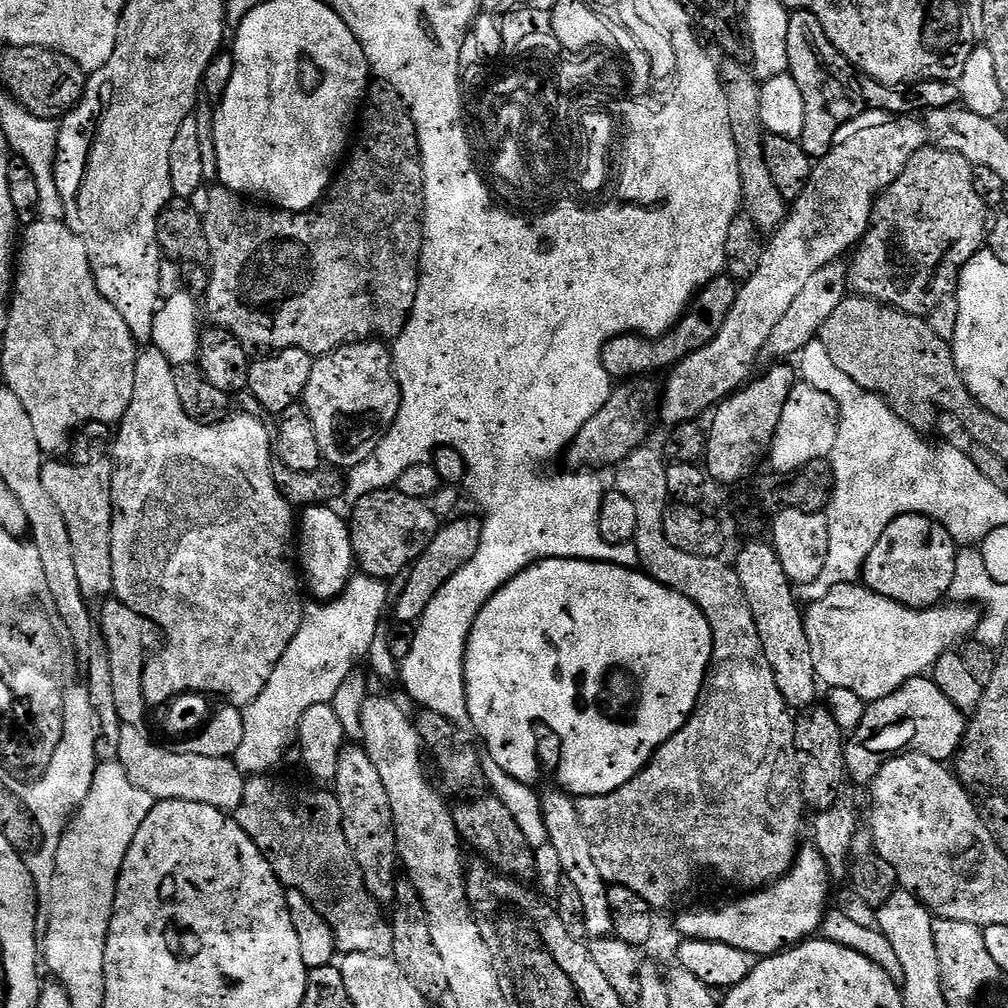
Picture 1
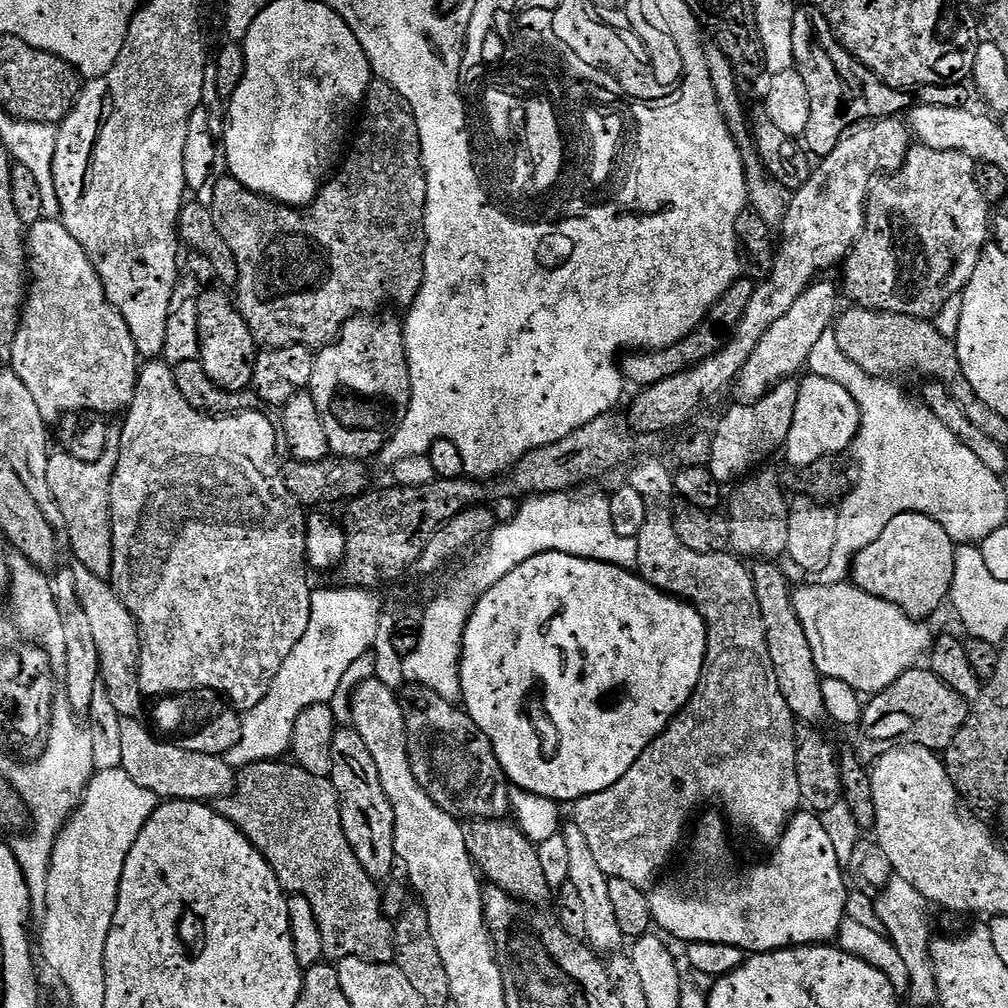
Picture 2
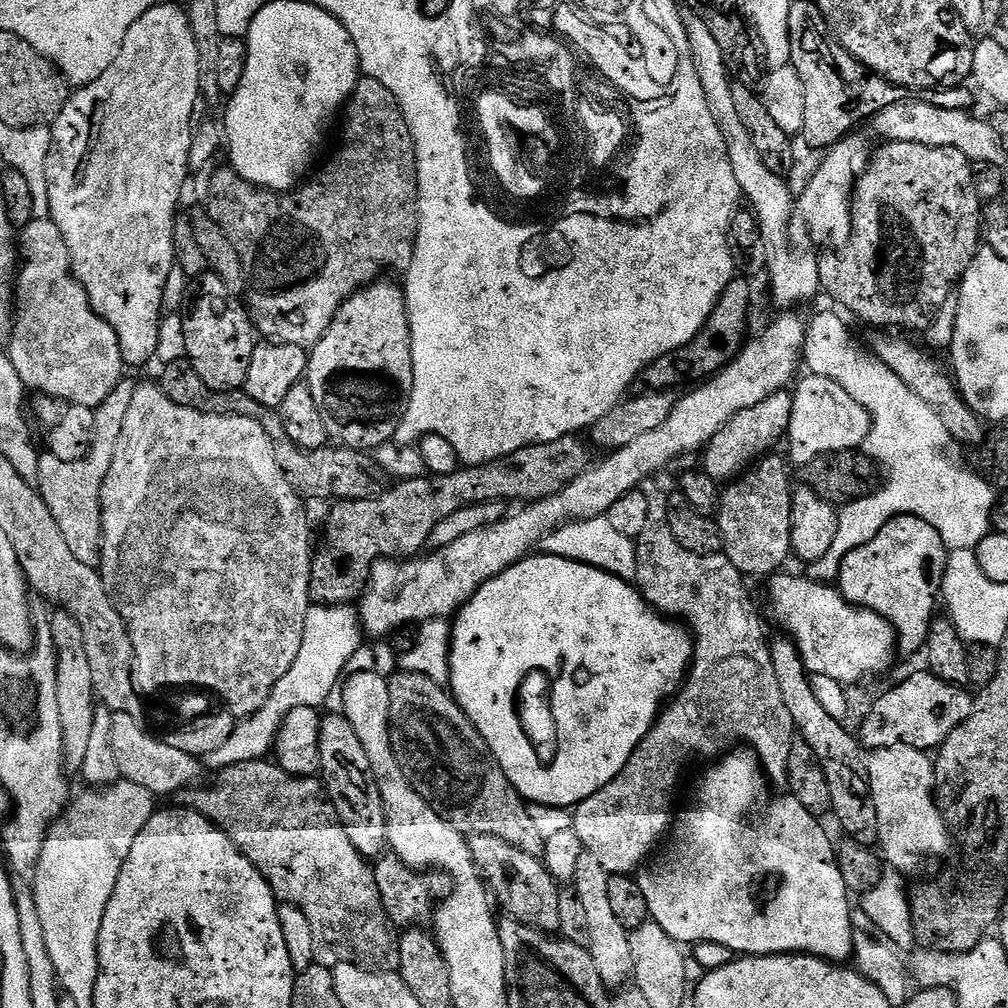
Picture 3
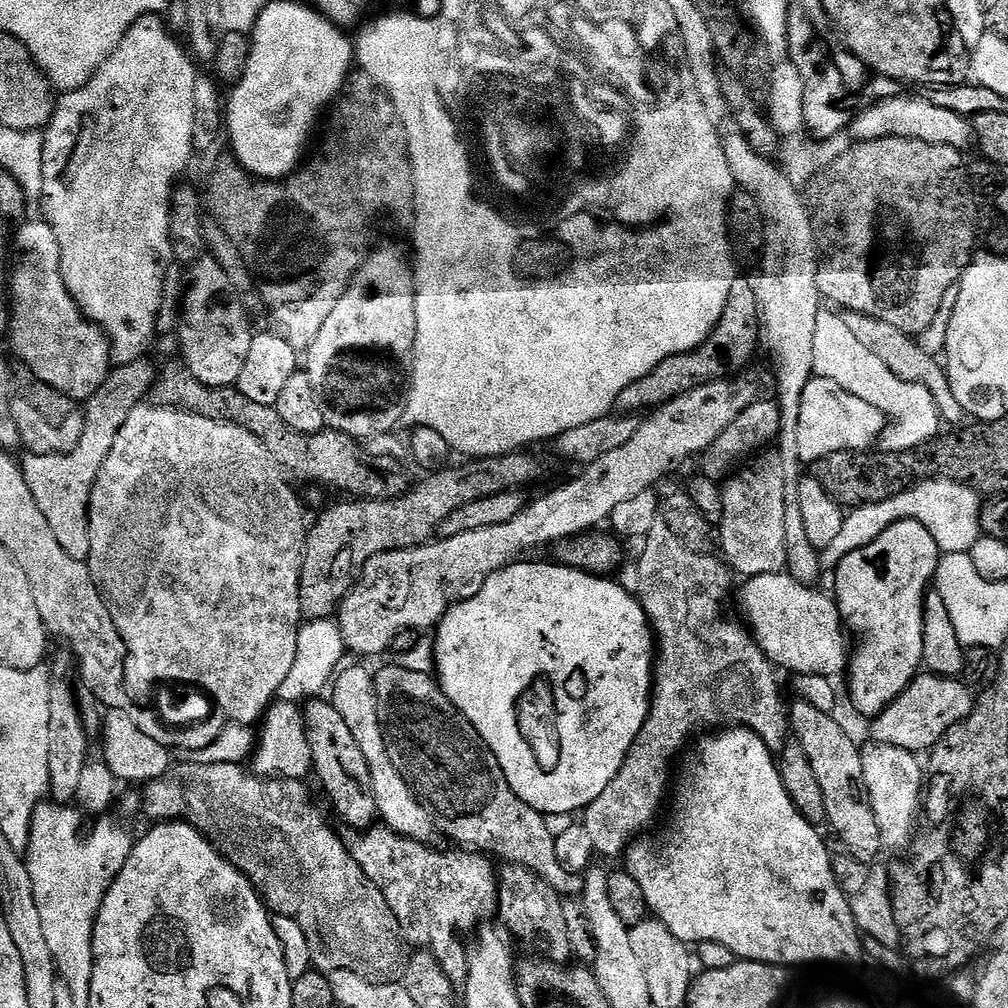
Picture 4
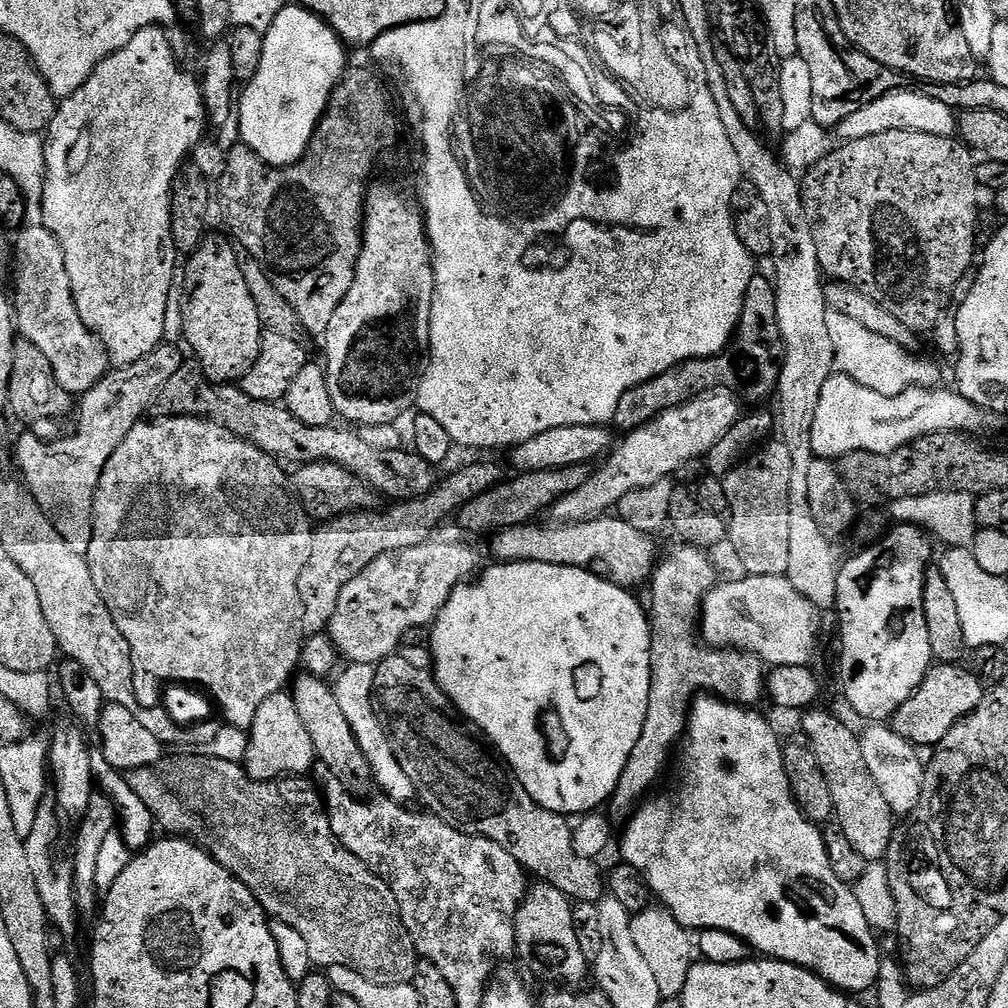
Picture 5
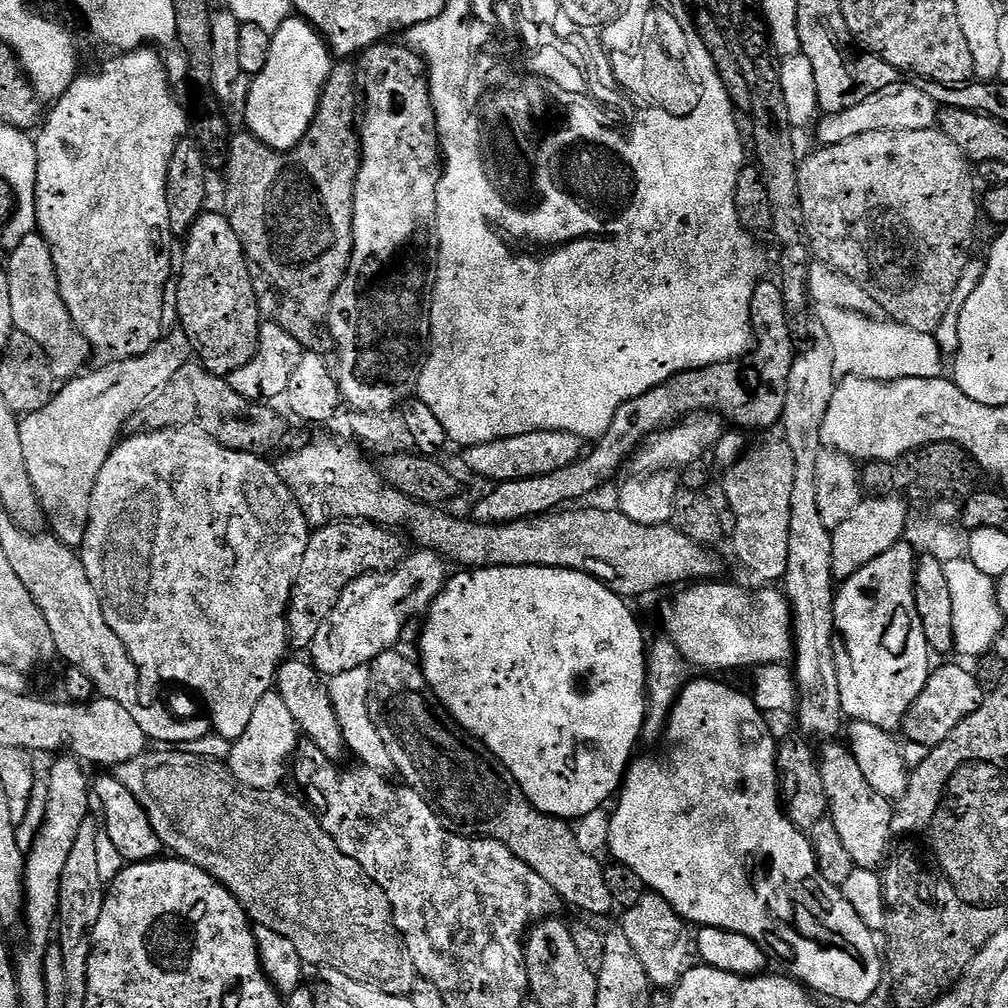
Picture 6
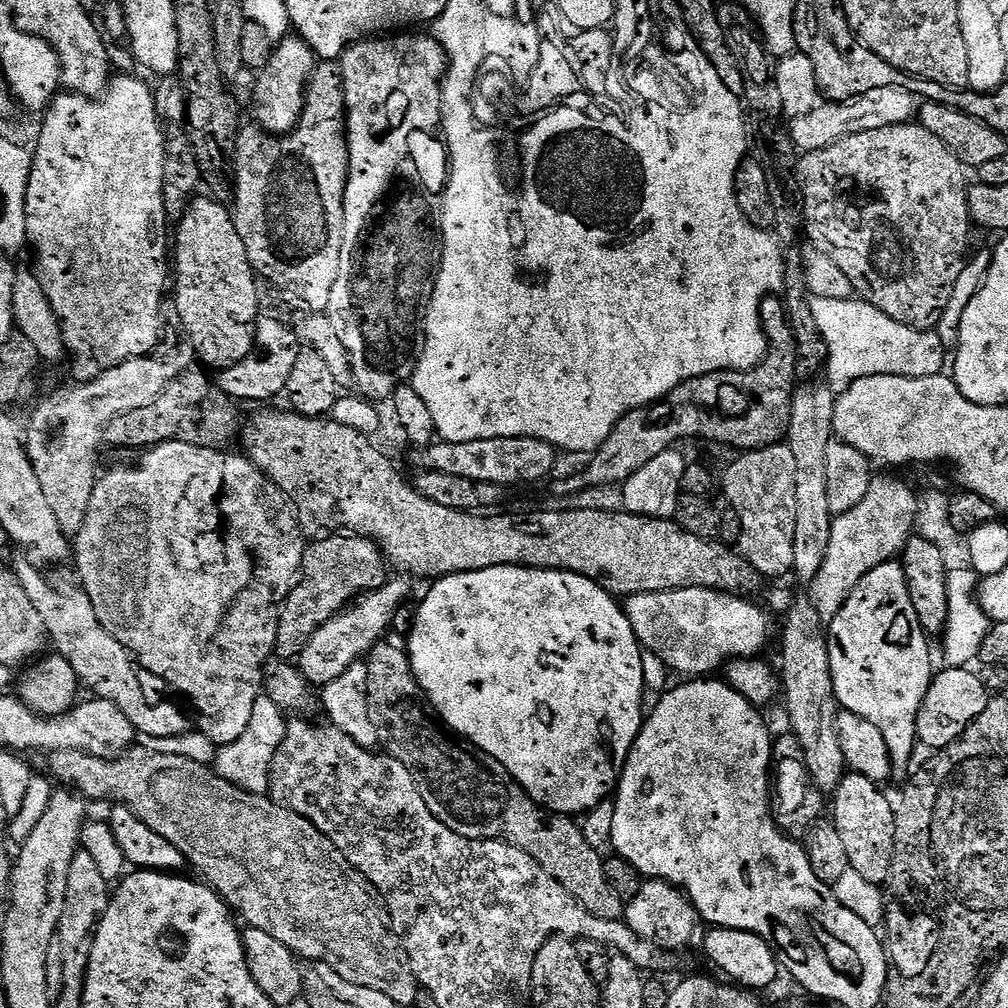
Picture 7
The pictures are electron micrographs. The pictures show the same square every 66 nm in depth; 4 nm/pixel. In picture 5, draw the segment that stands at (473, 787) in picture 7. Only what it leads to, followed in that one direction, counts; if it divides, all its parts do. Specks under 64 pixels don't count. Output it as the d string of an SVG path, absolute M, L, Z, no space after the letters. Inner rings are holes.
M403 654L388 656L381 664L375 665L375 670L372 702L376 706L376 716L380 719L384 733L394 750L394 758L398 758L398 766L406 770L406 778L410 778L410 782L416 787L419 803L424 803L423 807L431 815L437 816L454 830L498 842L498 846L502 846L506 854L510 854L524 867L525 873L532 875L533 872L537 881L554 885L558 890L562 890L562 894L566 894L569 900L596 904L605 895L606 880L602 872L600 876L599 870L596 869L596 860L582 858L574 850L569 821L556 812L538 806L525 794L523 788L513 783L505 765L457 715L452 701L429 673L427 676L426 673L420 672L419 666L411 664Z

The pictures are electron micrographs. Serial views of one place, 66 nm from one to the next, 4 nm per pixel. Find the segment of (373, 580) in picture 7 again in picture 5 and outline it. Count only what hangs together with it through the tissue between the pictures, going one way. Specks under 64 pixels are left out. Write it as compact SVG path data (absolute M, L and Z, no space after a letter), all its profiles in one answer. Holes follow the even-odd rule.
M468 464L448 477L441 479L431 492L421 499L406 500L393 503L385 512L365 510L349 512L347 516L337 516L334 520L321 523L315 529L310 558L306 558L306 566L298 578L298 594L300 595L299 611L302 613L302 628L308 634L320 634L325 631L334 614L334 606L338 606L338 598L342 594L342 586L350 582L376 556L387 552L397 552L410 546L429 543L432 531L444 519L455 517L466 502L478 498L478 494L486 494L494 486L498 486L506 478L496 464Z

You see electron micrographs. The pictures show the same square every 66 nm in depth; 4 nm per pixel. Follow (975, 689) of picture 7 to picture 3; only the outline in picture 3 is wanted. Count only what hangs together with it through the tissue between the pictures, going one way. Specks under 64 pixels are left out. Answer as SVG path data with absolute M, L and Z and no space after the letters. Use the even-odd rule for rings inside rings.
M927 670L916 672L896 684L885 696L876 700L868 712L858 739L865 749L875 750L890 746L910 746L921 750L936 750L958 725L972 717L974 696L959 684L947 684Z

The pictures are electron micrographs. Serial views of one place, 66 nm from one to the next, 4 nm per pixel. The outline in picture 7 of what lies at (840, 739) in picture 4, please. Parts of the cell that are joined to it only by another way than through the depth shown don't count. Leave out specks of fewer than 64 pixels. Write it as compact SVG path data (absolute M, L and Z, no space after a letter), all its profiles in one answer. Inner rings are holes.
M849 771L842 775L830 800L830 819L838 826L838 834L846 849L848 867L862 874L866 882L884 886L892 875L896 809L893 801L888 801L880 793L880 788L877 781L857 772Z

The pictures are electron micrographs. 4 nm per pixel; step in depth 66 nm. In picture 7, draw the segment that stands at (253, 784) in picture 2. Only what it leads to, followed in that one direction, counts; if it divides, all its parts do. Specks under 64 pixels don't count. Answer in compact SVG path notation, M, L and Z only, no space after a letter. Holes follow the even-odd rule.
M133 746L127 748L120 756L111 758L86 754L82 750L58 750L47 753L46 760L48 760L49 768L47 771L53 781L59 782L61 780L64 783L61 785L74 786L75 791L83 796L85 801L110 800L109 802L128 807L146 826L150 826L155 834L160 834L162 838L166 838L166 842L170 842L170 846L178 846L178 850L184 856L185 861L189 865L193 864L201 872L199 875L203 877L208 887L224 899L225 904L232 909L241 921L243 921L242 919L245 920L243 923L247 927L266 930L266 934L278 938L278 942L282 942L282 946L286 946L290 951L296 953L297 957L303 958L305 961L308 959L312 960L311 962L330 966L338 974L342 974L342 978L346 978L346 982L354 982L354 986L366 986L370 990L382 990L382 994L386 994L386 998L394 998L394 1002L398 1002L401 1006L415 1005L418 999L416 975L412 973L412 967L402 942L392 930L392 919L388 916L384 901L380 899L380 892L357 868L352 867L351 862L344 857L344 852L338 850L334 846L334 842L330 842L330 838L326 838L326 834L322 834L322 830L318 830L318 826L314 826L314 822L302 818L302 814L282 806L272 799L271 795L242 790L237 784L226 782L216 773L215 767L202 762L194 762L191 758L178 758L178 754L158 754L154 750Z

